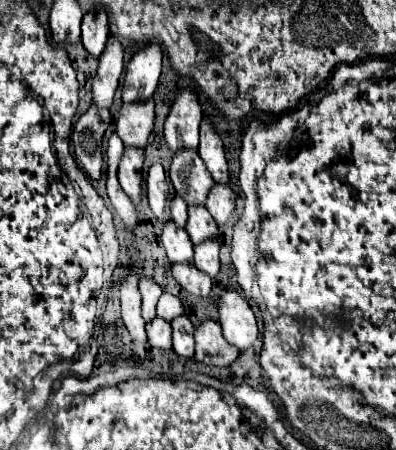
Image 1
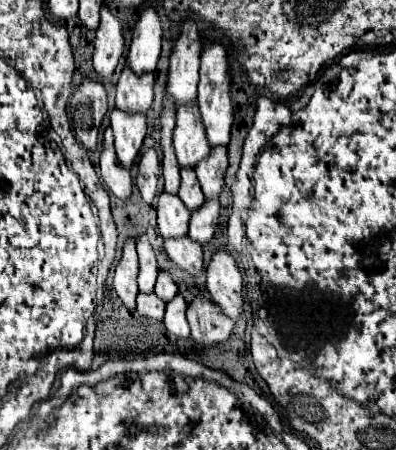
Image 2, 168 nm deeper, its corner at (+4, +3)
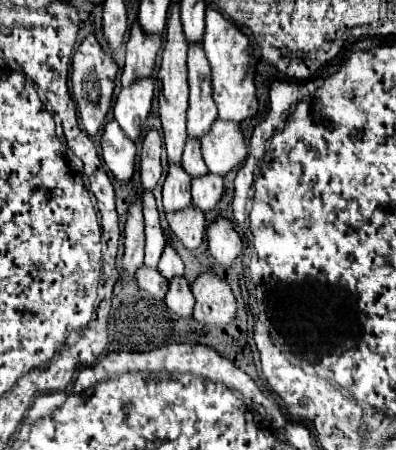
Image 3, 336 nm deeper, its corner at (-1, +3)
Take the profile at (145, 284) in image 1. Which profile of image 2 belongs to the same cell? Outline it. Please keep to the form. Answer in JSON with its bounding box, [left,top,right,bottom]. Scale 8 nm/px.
[137,235,159,293]

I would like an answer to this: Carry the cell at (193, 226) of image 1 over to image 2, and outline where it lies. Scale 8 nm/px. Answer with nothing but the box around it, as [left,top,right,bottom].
[179,169,203,211]

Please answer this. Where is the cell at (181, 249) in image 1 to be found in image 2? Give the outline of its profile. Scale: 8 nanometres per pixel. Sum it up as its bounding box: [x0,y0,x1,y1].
[157,191,189,237]

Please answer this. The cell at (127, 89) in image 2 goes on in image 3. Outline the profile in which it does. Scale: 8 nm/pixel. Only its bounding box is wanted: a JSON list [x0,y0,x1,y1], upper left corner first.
[120,23,162,87]

